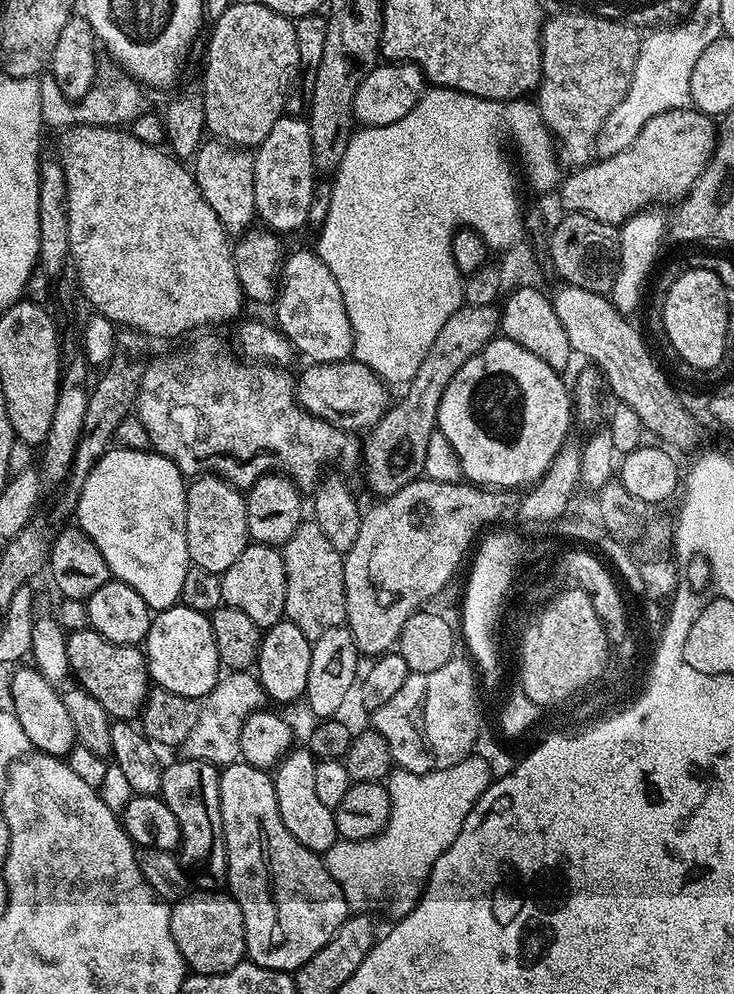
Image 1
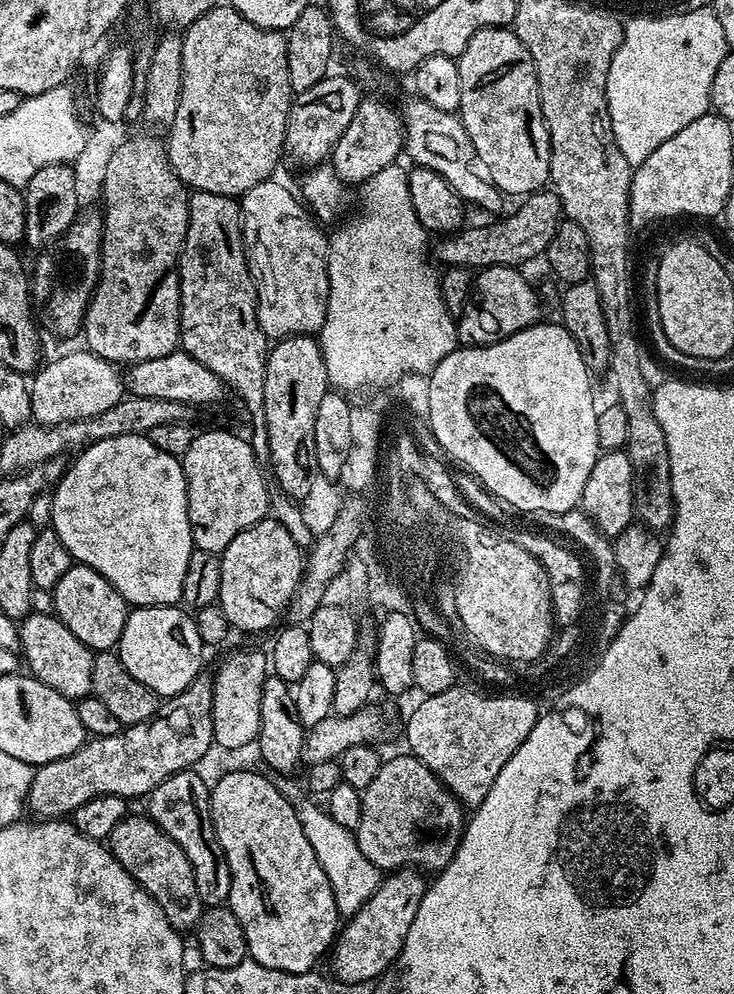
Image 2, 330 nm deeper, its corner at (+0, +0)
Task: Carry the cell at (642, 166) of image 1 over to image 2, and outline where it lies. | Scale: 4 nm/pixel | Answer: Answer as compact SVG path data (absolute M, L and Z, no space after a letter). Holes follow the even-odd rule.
M541 189L525 197L507 219L480 226L464 226L449 233L437 245L433 245L433 257L441 265L469 270L493 268L496 265L521 267L547 251L562 219L560 200L555 191ZM470 226L470 227L469 227ZM439 259L439 260L438 260Z

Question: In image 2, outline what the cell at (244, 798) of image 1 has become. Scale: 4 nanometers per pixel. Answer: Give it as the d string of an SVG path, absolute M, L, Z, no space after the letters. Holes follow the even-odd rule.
M228 772L210 788L212 821L218 842L230 866L230 894L226 901L246 934L248 956L262 966L283 972L310 972L317 967L320 955L331 949L342 924L336 909L330 878L310 846L310 838L298 822L295 803L287 800L270 781L256 772Z

